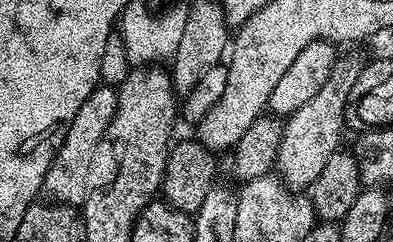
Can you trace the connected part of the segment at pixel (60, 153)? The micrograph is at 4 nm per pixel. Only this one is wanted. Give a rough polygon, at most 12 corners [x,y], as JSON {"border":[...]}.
{"border":[[117,89],[80,104],[44,176],[47,199],[81,207]]}

